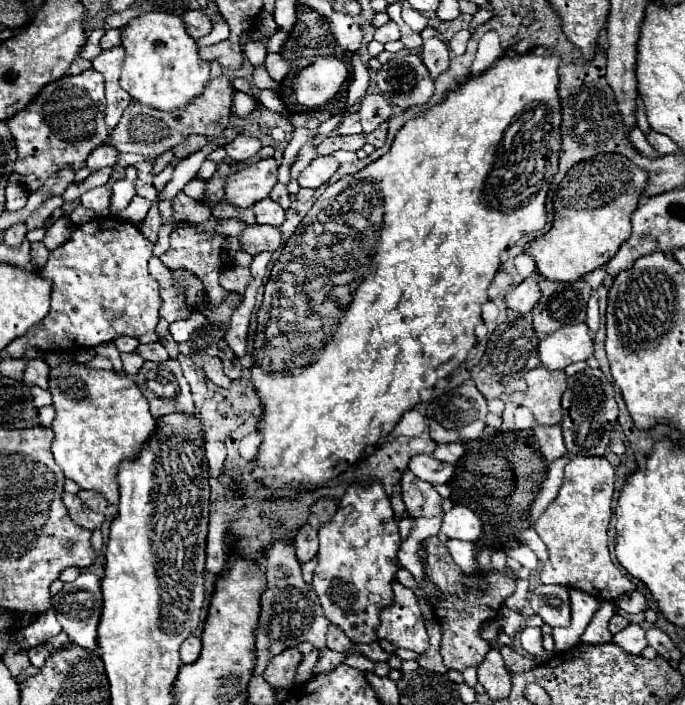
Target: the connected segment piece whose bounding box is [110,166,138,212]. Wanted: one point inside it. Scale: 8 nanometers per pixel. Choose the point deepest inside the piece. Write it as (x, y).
(123, 190)

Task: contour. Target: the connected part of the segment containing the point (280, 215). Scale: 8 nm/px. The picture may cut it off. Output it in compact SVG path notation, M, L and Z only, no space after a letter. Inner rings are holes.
M264 198L252 206L256 214L258 224L270 224L270 226L280 226L284 222L284 208L278 206L274 200Z

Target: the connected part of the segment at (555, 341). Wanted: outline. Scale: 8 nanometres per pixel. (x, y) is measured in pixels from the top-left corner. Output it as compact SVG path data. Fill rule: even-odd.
M586 324L562 326L544 336L538 344L538 356L546 370L564 370L568 364L588 360L594 354L594 340Z

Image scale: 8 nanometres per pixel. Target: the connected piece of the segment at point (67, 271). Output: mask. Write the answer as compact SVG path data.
M122 218L92 220L50 252L42 276L54 280L52 308L48 318L34 324L24 336L8 344L6 352L20 358L28 348L44 352L70 352L80 346L98 346L120 336L142 336L154 332L162 306L158 282L148 272L154 244L142 232Z

